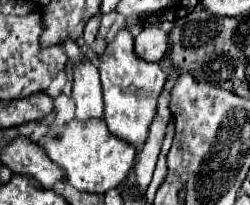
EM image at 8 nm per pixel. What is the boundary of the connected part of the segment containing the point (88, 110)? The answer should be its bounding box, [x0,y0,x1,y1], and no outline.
[64,40,104,120]

